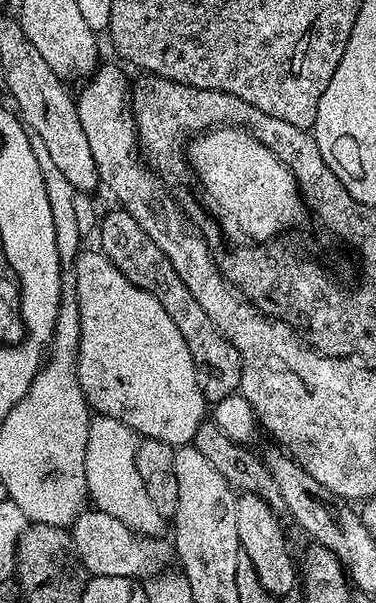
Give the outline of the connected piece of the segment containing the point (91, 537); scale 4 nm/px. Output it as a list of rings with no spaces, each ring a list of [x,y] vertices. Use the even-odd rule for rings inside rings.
[[[95,509],[82,510],[71,523],[70,534],[85,572],[92,577],[126,577],[144,581],[163,572],[168,560],[172,561],[174,557],[173,548],[166,547],[161,538],[140,535],[118,521],[118,517]]]

